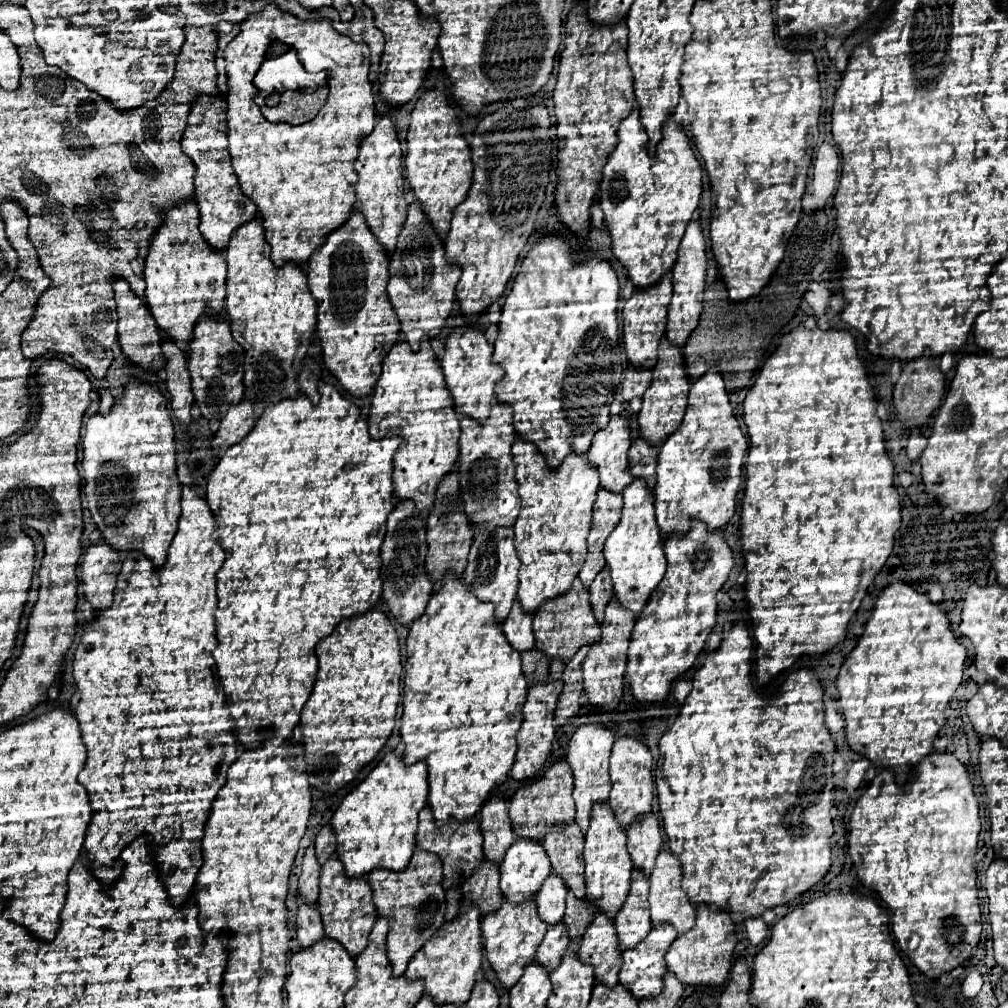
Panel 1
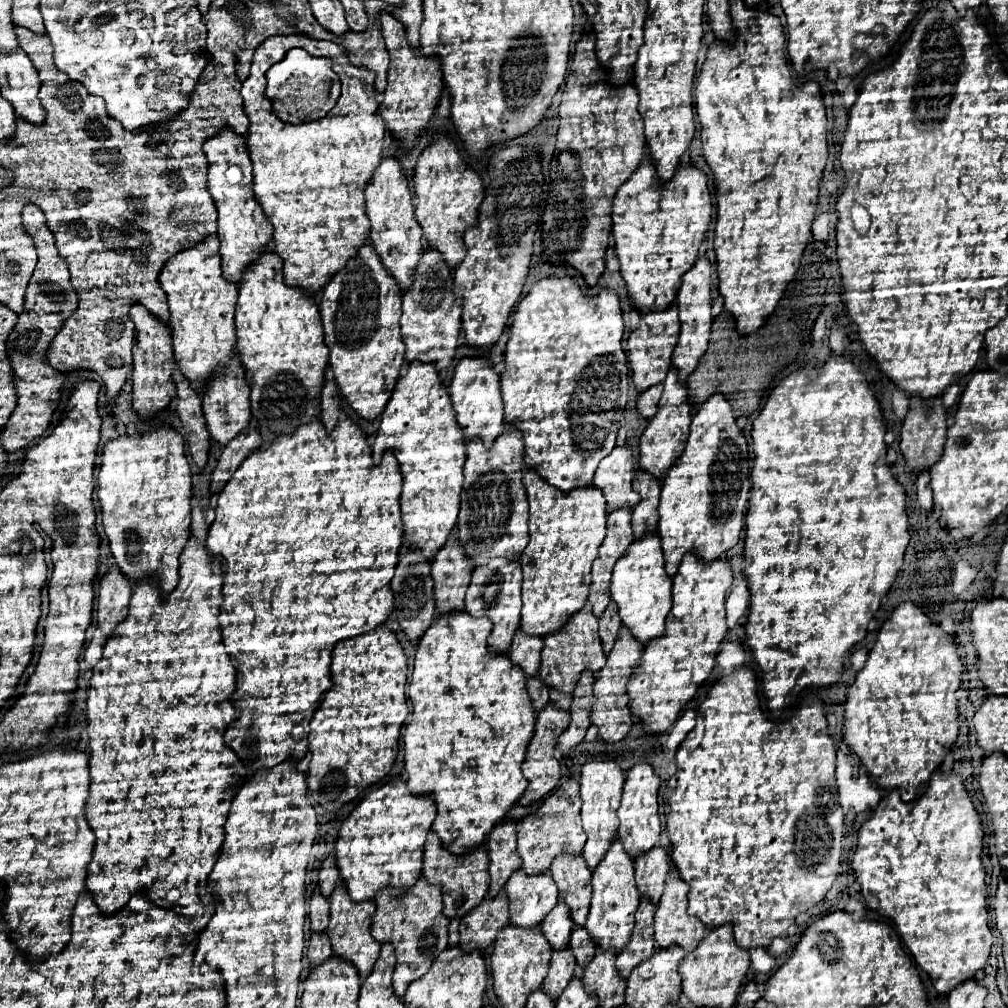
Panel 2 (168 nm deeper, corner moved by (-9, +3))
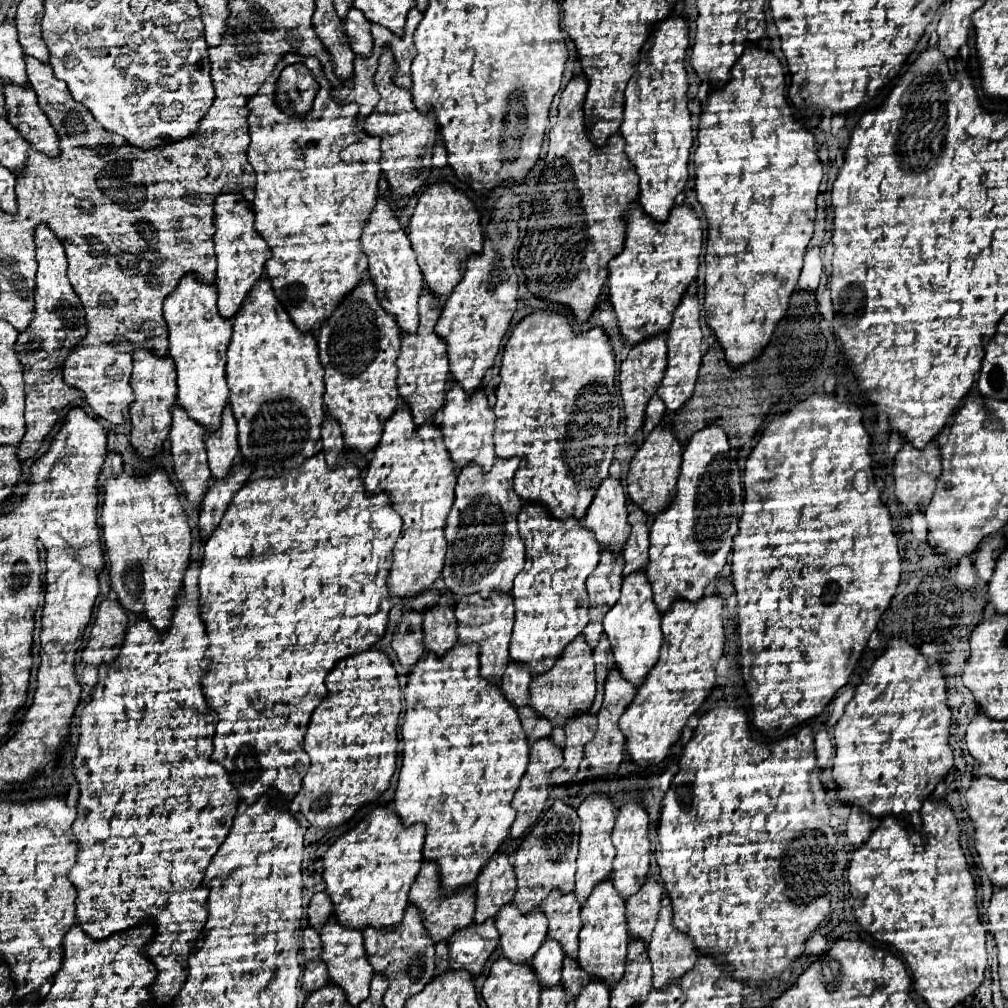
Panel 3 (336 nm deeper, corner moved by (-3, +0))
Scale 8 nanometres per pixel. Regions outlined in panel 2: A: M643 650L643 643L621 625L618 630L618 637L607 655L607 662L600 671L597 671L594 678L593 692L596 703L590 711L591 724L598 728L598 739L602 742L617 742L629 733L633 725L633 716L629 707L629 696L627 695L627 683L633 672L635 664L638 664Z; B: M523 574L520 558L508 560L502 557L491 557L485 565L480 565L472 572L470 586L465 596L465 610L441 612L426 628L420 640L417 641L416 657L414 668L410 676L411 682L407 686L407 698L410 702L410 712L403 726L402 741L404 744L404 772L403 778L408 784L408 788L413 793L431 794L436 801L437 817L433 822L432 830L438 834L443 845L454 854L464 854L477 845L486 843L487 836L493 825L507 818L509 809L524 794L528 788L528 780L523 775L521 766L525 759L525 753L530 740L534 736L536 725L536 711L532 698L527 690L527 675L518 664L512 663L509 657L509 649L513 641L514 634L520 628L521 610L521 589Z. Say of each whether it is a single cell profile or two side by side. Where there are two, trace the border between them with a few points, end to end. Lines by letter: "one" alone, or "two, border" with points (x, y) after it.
A: one
B: two, border (465, 610), (474, 616), (485, 616), (492, 623), (488, 645), (497, 652), (508, 654)

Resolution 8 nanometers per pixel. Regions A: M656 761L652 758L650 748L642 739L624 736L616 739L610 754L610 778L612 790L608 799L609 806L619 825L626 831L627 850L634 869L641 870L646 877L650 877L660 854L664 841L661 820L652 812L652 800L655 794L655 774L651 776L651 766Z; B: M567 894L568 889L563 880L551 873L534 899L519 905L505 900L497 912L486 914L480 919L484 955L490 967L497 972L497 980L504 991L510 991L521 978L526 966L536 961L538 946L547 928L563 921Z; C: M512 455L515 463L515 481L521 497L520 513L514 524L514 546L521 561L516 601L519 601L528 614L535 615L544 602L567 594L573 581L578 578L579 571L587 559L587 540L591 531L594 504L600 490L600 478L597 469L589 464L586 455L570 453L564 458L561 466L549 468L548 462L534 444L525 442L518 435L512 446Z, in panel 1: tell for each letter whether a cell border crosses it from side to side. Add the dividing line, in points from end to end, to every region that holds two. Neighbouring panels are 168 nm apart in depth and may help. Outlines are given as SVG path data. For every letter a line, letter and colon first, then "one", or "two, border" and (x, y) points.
A: two, border (652, 812), (641, 816), (625, 830)
B: two, border (534, 899), (536, 913), (547, 927)
C: one

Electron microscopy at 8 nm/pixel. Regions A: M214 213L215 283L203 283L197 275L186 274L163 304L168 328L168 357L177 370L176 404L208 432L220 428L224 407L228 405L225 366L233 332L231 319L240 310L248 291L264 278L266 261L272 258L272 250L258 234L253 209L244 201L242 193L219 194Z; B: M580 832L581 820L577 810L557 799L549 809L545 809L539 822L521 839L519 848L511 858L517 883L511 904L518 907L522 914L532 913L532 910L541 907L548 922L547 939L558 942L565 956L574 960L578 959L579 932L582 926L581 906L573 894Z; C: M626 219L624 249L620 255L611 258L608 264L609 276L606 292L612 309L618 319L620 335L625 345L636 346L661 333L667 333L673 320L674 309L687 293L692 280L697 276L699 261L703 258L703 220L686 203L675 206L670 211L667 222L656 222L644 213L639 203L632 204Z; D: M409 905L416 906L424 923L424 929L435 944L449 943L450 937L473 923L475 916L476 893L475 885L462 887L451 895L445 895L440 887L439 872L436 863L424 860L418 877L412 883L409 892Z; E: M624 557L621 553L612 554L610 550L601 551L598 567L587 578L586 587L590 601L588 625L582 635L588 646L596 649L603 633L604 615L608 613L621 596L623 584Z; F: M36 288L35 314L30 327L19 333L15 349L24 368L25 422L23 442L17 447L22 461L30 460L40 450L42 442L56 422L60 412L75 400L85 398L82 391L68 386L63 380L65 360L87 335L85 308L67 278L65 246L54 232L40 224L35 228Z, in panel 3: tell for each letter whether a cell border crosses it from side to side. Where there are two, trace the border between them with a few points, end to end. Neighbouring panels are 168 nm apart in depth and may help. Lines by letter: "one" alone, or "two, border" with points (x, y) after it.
A: two, border (215, 283), (217, 311), (223, 317), (230, 320)
B: two, border (572, 893), (553, 891), (543, 900), (541, 906)
C: one
D: one
E: one
F: one

